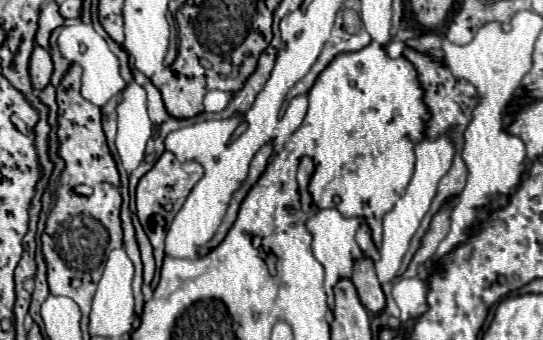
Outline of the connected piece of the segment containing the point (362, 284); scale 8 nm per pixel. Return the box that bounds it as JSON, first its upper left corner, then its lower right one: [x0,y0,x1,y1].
[351,256,385,314]

